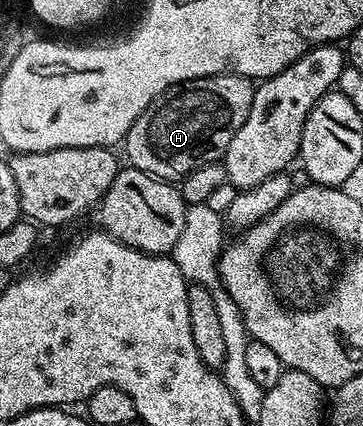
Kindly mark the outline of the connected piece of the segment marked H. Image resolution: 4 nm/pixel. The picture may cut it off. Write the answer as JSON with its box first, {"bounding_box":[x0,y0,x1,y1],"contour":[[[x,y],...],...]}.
{"bounding_box":[122,74,254,182],"contour":[[[225,74],[207,76],[197,80],[187,80],[167,88],[153,104],[130,126],[127,136],[122,141],[122,149],[128,155],[127,163],[131,167],[149,172],[160,180],[179,182],[189,176],[198,166],[206,166],[223,161],[224,151],[230,146],[230,138],[242,130],[250,114],[254,84],[249,77]]]}

